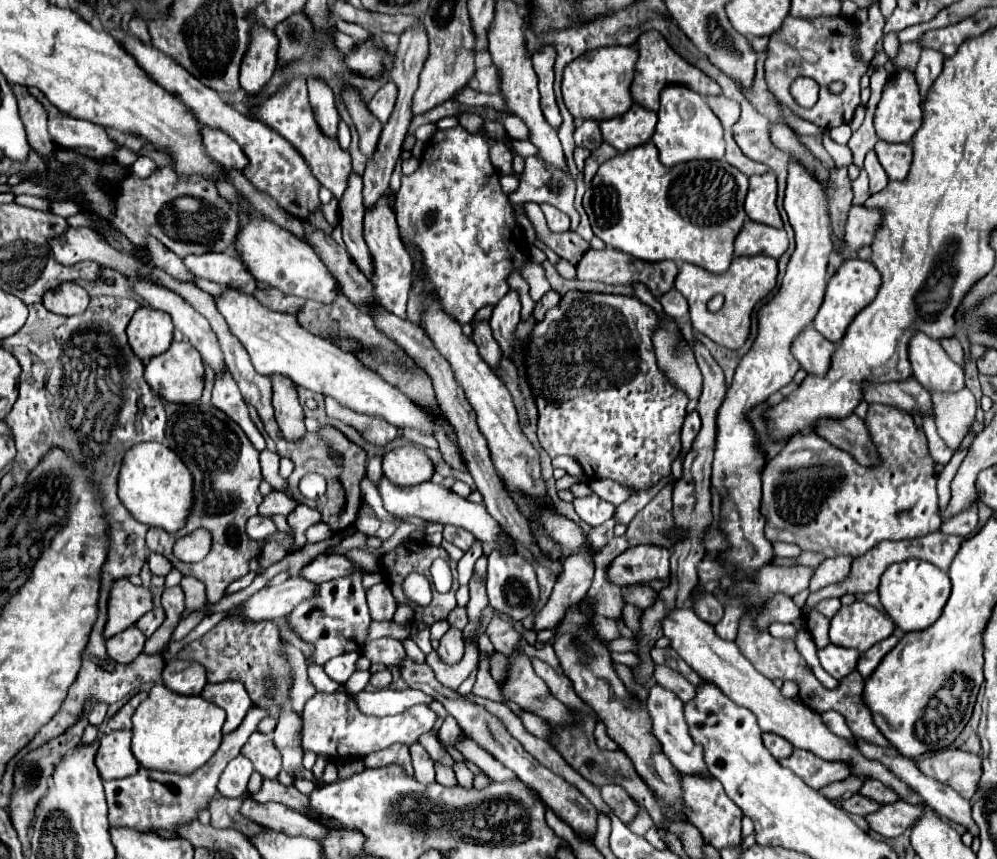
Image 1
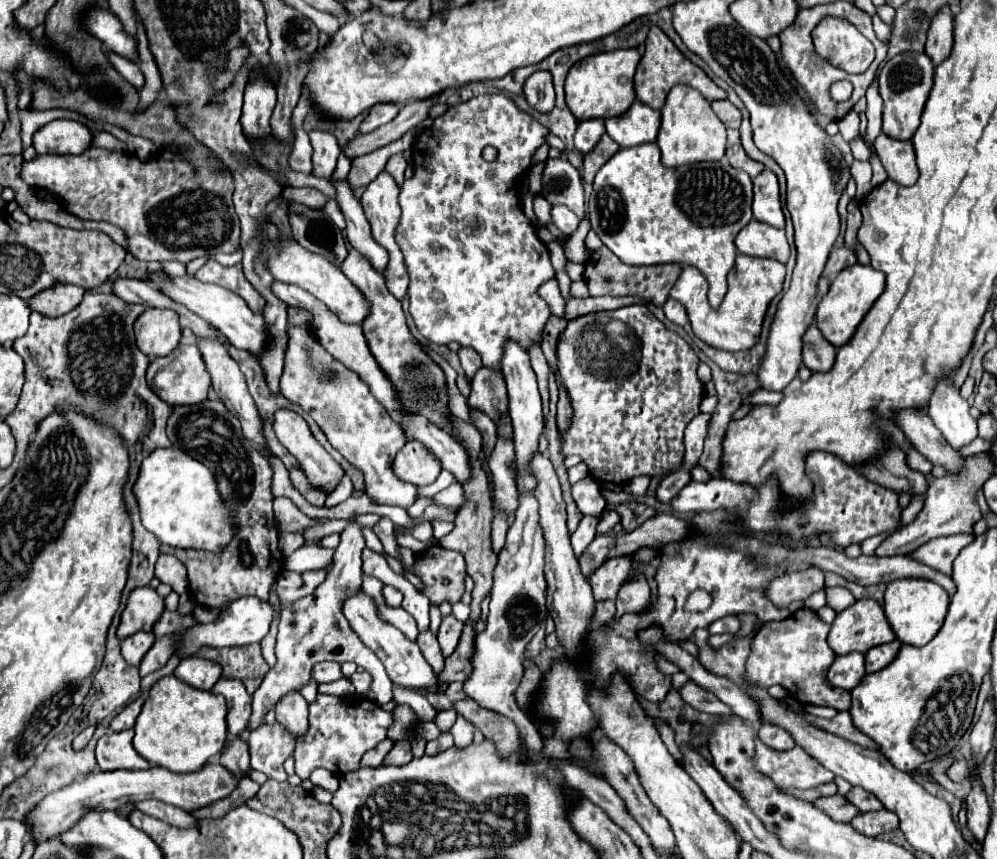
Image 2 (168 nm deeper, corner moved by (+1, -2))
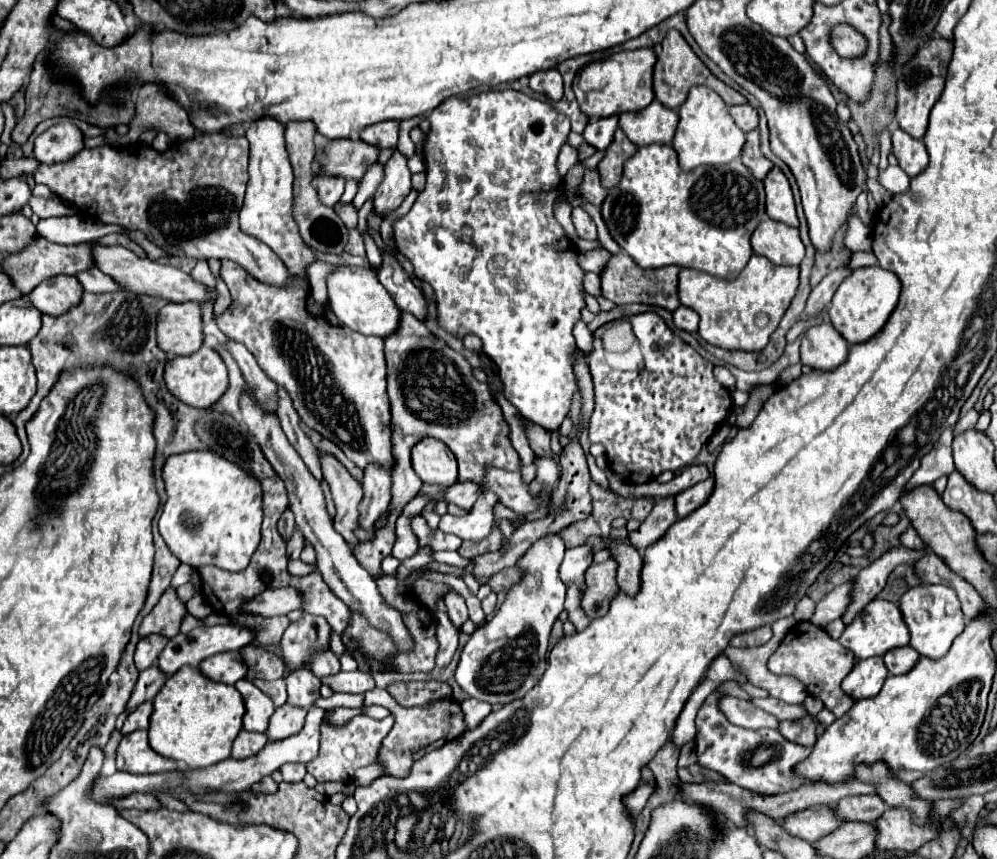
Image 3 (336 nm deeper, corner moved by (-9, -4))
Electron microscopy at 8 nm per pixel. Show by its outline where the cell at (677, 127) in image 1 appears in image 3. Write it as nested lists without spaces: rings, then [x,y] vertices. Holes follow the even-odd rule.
[[[692,86],[686,102],[678,110],[680,122],[672,140],[672,148],[678,154],[680,168],[684,172],[694,170],[696,166],[714,166],[728,164],[736,160],[744,146],[744,132],[734,124],[724,100],[706,86]]]

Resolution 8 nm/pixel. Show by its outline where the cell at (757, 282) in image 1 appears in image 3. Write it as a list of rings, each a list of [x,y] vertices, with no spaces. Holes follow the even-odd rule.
[[[752,254],[750,262],[734,282],[724,282],[706,272],[696,272],[684,268],[680,272],[680,302],[700,316],[698,334],[724,350],[744,350],[758,352],[762,350],[774,330],[778,328],[790,300],[798,288],[798,266],[774,266],[764,256]],[[756,312],[768,312],[770,324],[766,328],[754,326]]]

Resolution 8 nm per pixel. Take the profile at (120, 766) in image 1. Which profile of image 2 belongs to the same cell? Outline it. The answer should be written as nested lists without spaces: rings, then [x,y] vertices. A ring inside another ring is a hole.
[[[122,730],[122,732],[106,732],[96,746],[96,760],[102,770],[146,770],[150,768],[150,762],[138,756],[138,752],[132,746],[134,730]]]

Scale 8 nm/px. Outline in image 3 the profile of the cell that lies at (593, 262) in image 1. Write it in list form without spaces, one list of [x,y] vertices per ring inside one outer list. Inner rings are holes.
[[[620,250],[618,254],[610,256],[604,272],[600,274],[602,296],[612,300],[614,304],[642,302],[642,304],[650,304],[650,306],[662,306],[662,308],[674,312],[680,306],[680,300],[678,300],[678,274],[680,274],[680,266],[644,270],[628,254],[624,254]]]

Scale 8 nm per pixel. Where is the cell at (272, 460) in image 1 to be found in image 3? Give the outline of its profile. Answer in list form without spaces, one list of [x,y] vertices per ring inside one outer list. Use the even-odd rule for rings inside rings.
[[[294,530],[294,532],[292,532],[292,536],[290,536],[290,538],[288,538],[288,542],[286,542],[288,556],[290,556],[292,560],[298,560],[298,558],[300,558],[302,548],[304,548],[304,536],[302,536],[298,530]]]

